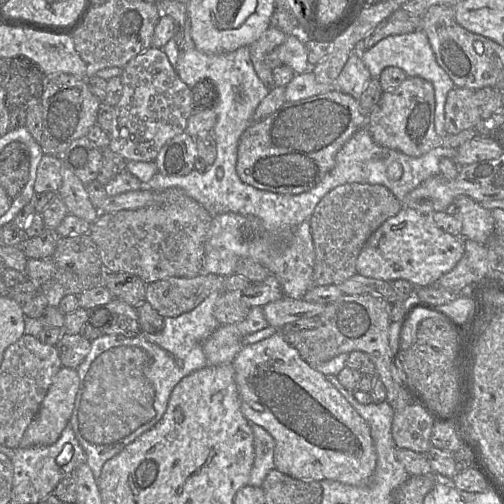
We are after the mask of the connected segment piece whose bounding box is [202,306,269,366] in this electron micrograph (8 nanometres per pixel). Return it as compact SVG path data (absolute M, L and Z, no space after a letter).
M261 306L250 308L243 321L221 325L203 342L207 366L231 364L243 347L243 338L268 326Z

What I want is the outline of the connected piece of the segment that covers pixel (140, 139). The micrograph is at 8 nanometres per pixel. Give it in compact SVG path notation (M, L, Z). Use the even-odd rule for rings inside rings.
M150 47L129 60L122 68L120 78L122 96L114 106L108 147L127 161L154 161L167 141L185 132L188 118L193 113L191 88L179 78L166 54L155 47Z

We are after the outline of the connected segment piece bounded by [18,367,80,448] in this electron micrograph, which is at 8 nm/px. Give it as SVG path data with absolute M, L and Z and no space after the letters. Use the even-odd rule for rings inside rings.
M62 367L54 376L37 415L24 432L18 447L55 443L70 422L79 386L77 370Z

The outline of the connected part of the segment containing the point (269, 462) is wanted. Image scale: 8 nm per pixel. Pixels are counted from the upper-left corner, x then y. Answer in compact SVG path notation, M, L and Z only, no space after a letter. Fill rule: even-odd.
M251 424L254 435L255 460L251 470L248 485L261 487L267 474L275 469L275 440L261 426Z

